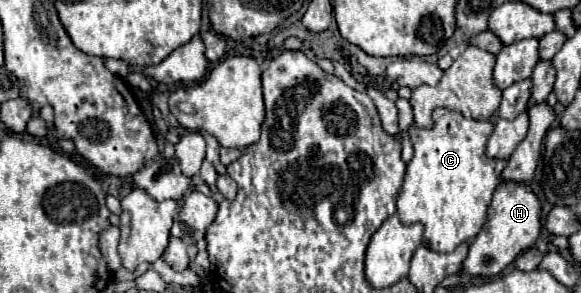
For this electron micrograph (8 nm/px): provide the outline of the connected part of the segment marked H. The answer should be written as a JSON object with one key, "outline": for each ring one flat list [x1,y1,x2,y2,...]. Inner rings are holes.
{"outline":[[501,183,493,201,487,209,487,221,479,235,469,243,467,259,463,261,463,271,473,277,495,277,503,273,517,255,527,251,539,237,541,231,541,203,533,195,533,191,523,183]]}

